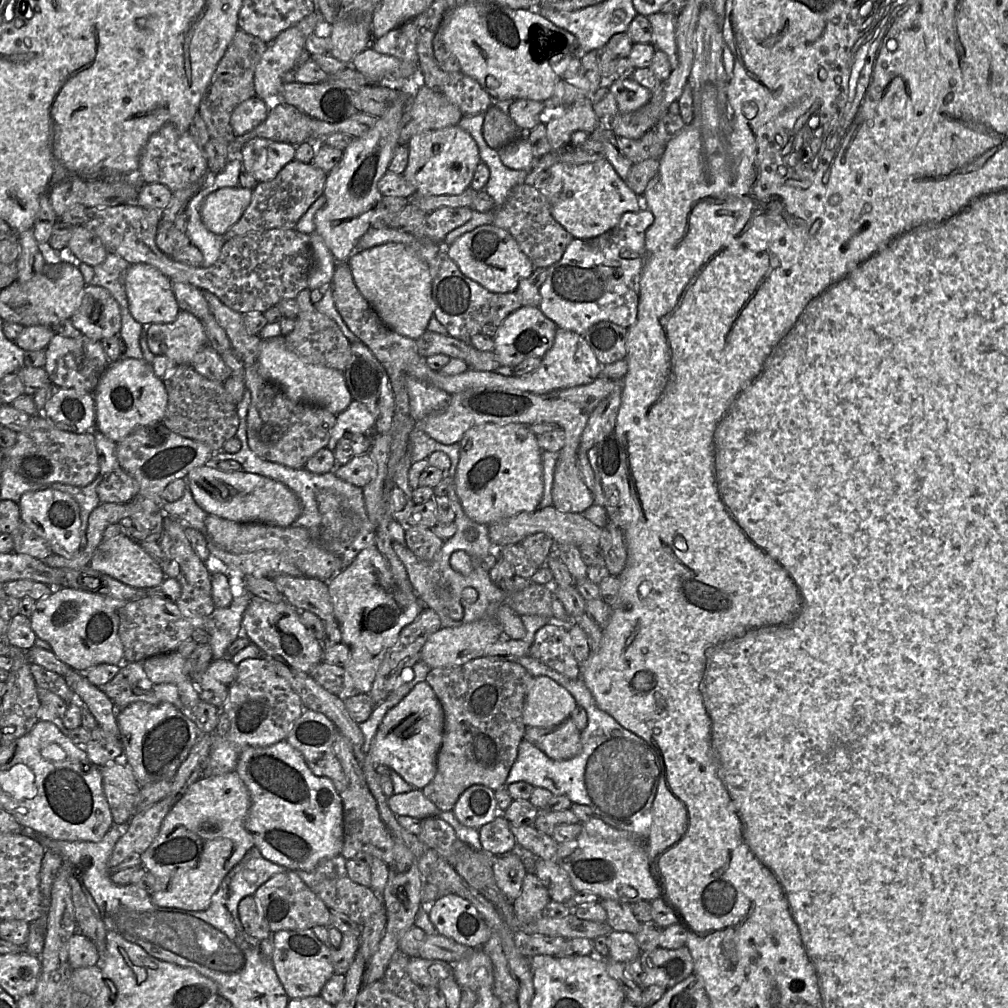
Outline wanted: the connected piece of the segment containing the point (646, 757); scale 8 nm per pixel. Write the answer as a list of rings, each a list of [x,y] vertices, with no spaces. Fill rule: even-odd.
[[[530,655],[520,657],[516,662],[521,664],[533,677],[548,676],[568,690],[574,696],[578,705],[585,709],[588,723],[581,732],[581,749],[579,753],[568,760],[553,760],[532,743],[522,739],[518,747],[516,761],[504,785],[526,781],[534,787],[546,788],[553,795],[565,795],[573,803],[585,804],[591,807],[595,816],[612,827],[647,839],[652,822],[652,804],[661,778],[661,765],[653,747],[633,732],[625,729],[612,716],[602,711],[597,706],[582,677],[570,679]]]

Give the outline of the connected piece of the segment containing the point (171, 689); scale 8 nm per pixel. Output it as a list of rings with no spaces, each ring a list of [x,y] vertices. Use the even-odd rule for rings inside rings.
[[[149,678],[138,680],[135,688],[138,700],[134,702],[145,702],[151,705],[158,705],[163,702],[168,702],[177,707],[187,718],[195,723],[194,709],[184,708],[179,697],[178,688],[176,685],[155,684],[151,683]],[[147,689],[147,691],[142,692]]]

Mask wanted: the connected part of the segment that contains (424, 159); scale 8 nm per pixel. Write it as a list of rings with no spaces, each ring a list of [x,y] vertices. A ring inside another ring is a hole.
[[[459,125],[429,130],[412,136],[407,147],[408,164],[402,176],[423,195],[457,195],[470,187],[481,162],[476,141]]]

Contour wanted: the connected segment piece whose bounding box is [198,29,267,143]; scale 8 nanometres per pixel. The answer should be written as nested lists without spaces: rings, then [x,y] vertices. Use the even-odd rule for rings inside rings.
[[[238,29],[225,54],[219,61],[206,93],[201,99],[198,113],[205,122],[210,137],[223,138],[232,143],[236,137],[230,124],[233,110],[242,102],[256,95],[254,72],[267,44],[259,38]]]

